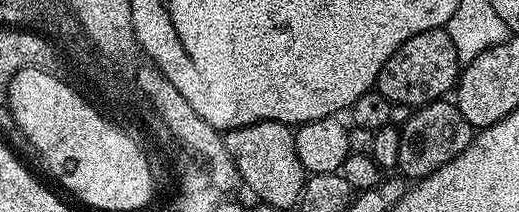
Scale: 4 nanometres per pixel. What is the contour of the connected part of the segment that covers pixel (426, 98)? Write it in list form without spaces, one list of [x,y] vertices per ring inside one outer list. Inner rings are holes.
[[[436,27],[403,41],[403,45],[399,45],[399,49],[395,49],[391,57],[387,57],[383,69],[379,69],[375,90],[387,97],[391,104],[412,109],[425,107],[428,103],[444,100],[448,96],[445,94],[448,91],[450,94],[456,88],[462,66],[457,60],[451,37],[444,27]]]

